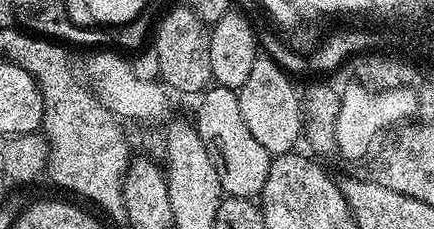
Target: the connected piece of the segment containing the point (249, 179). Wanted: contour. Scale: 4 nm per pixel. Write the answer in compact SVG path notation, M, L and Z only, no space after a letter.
M214 85L202 91L198 100L200 101L196 126L200 137L206 142L206 148L220 177L223 192L226 195L245 199L261 196L264 181L268 181L268 169L272 156L264 149L264 145L256 142L256 137L252 137L252 132L240 113L237 90L233 87Z

